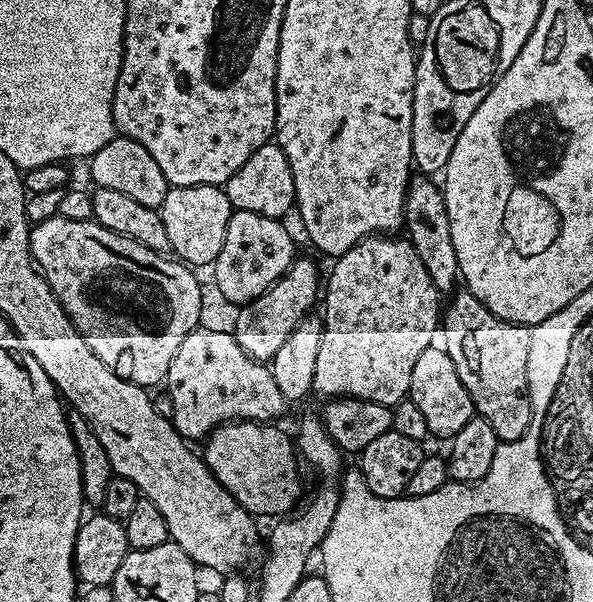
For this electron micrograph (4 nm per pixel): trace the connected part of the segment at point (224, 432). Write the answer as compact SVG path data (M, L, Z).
M235 420L218 425L205 441L207 444L204 459L214 477L220 482L220 486L224 486L224 490L228 490L228 494L232 494L232 498L236 498L236 502L244 506L244 510L248 510L258 518L293 513L296 508L294 503L302 496L302 484L298 481L300 457L296 451L295 441L291 433L289 436L284 429L277 428L278 426L274 422Z

